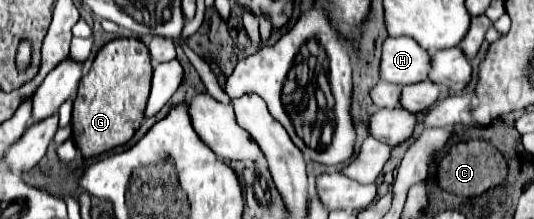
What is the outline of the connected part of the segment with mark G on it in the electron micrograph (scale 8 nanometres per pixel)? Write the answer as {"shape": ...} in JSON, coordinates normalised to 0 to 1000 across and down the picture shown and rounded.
{"shape":[[[213,174],[184,228],[169,329],[150,374],[135,511],[139,639],[157,721],[202,694],[221,658],[236,658],[251,621],[255,584],[270,548],[281,356],[281,237],[266,183]]]}

